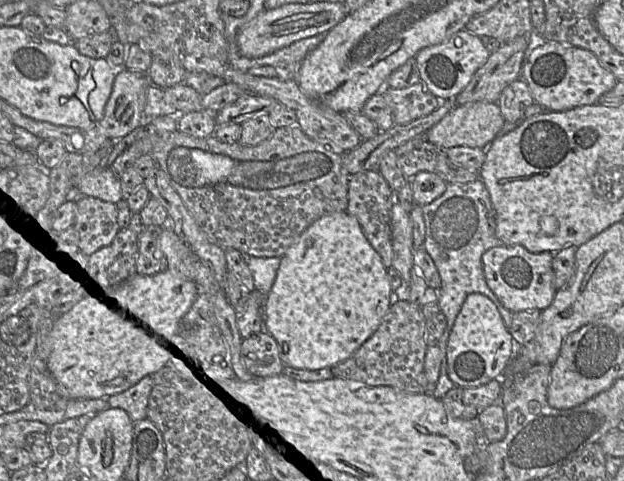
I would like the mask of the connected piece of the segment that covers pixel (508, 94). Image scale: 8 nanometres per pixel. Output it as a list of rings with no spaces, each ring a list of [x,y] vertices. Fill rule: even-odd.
[[[519,78],[501,91],[497,103],[505,121],[516,122],[523,117],[525,110],[534,102],[528,84]]]

